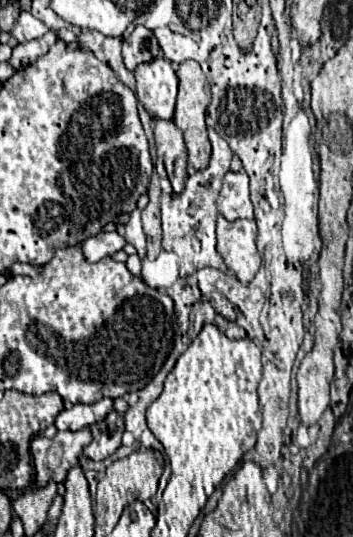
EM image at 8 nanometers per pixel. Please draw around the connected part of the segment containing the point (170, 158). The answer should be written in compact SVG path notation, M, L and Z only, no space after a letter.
M154 119L154 139L158 155L164 159L168 179L172 183L174 193L182 193L186 181L186 145L182 139L182 131L164 119Z

